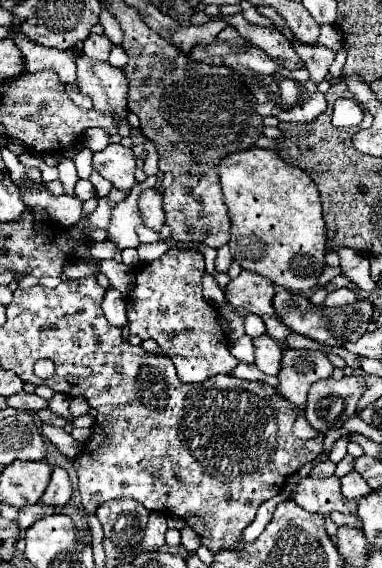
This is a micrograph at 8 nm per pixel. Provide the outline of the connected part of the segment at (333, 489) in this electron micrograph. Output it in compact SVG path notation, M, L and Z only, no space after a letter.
M329 476L329 478L303 478L297 484L297 494L293 498L301 508L307 508L309 512L329 514L333 510L351 514L357 512L357 498L347 498L341 492L341 478Z

